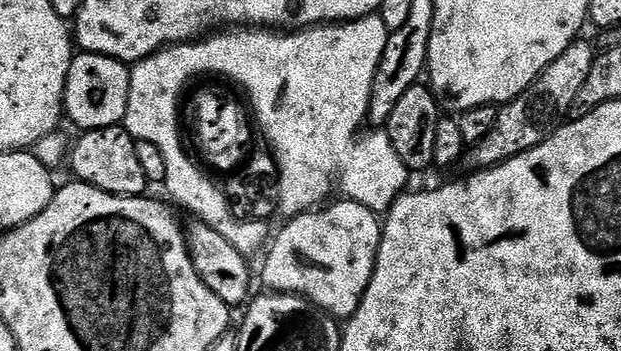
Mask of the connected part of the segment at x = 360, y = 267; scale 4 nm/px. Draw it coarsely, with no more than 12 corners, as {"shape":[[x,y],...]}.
{"shape":[[350,200],[270,239],[268,291],[332,318],[357,312],[383,239]]}

